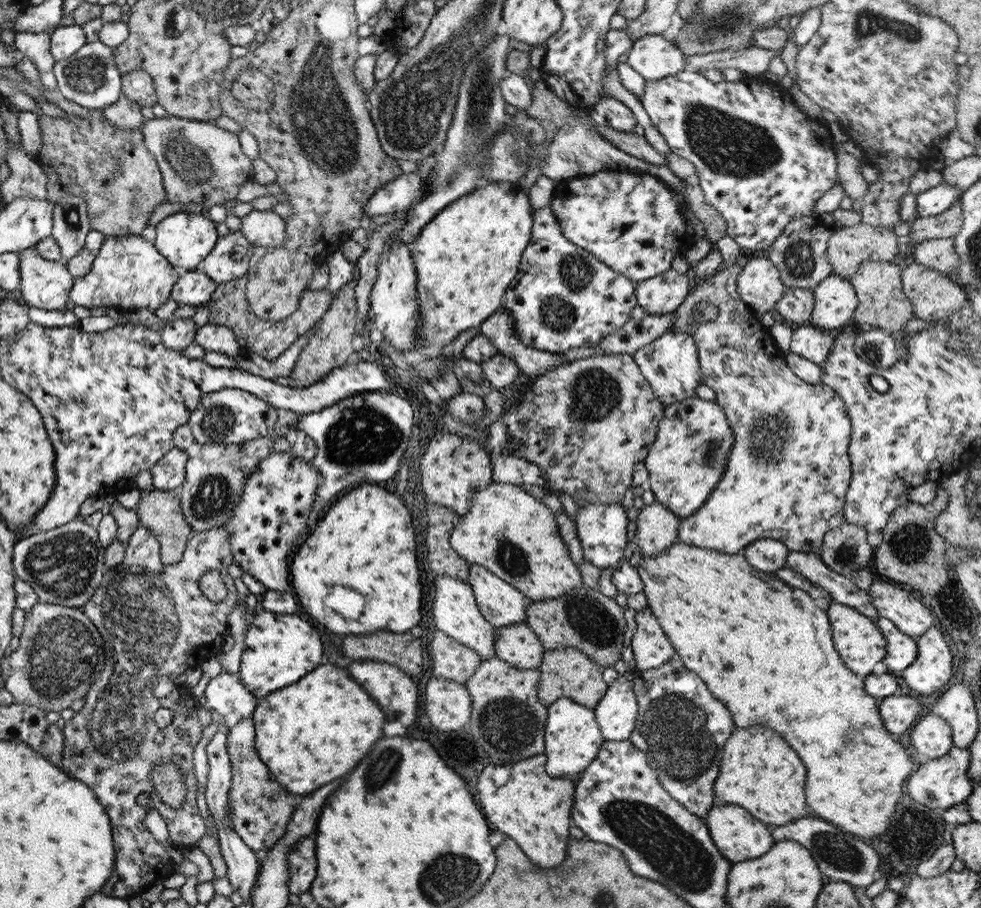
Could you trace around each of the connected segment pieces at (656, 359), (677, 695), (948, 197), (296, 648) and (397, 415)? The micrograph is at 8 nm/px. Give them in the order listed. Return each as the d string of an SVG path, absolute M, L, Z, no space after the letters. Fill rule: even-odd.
M666 331L632 354L639 372L645 377L655 393L657 402L664 408L685 398L695 397L696 386L700 383L699 363L696 357L696 346L686 333Z
M677 657L657 668L637 671L632 689L638 709L629 742L645 754L649 768L669 796L689 814L703 819L713 806L712 786L719 772L721 746L733 730L727 707Z
M942 183L939 186L928 188L921 194L916 194L915 212L917 217L932 217L941 214L962 194L961 188Z
M257 609L246 628L244 649L240 655L238 679L255 698L297 682L321 660L321 640L313 626L295 614L275 614Z
M378 391L351 395L317 412L299 415L294 434L303 432L315 443L316 453L310 462L320 476L314 492L313 516L347 486L392 478L410 438L411 422L407 400Z

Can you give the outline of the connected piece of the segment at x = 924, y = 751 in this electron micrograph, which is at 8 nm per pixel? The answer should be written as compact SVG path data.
M925 714L911 728L909 743L921 760L933 760L952 748L950 726L936 714Z

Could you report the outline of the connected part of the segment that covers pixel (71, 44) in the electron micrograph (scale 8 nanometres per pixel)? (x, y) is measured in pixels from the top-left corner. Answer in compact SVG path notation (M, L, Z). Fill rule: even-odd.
M75 23L55 27L49 38L49 52L54 62L69 58L87 42L82 28Z

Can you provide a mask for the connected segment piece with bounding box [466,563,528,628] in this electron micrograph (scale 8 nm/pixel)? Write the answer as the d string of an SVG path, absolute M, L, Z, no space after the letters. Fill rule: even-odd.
M468 563L466 583L471 587L481 616L483 616L491 626L499 628L506 627L507 625L524 623L525 607L528 603L528 599L526 599L514 586L497 578L486 568L473 563Z

